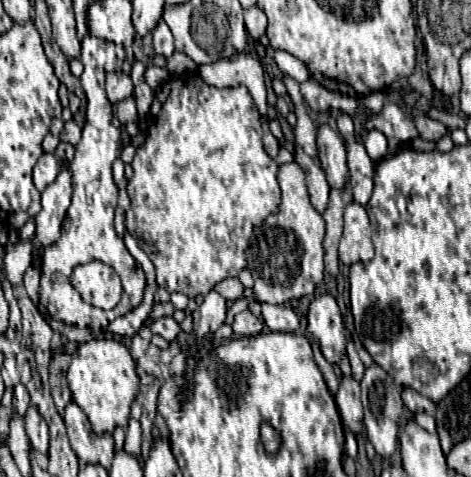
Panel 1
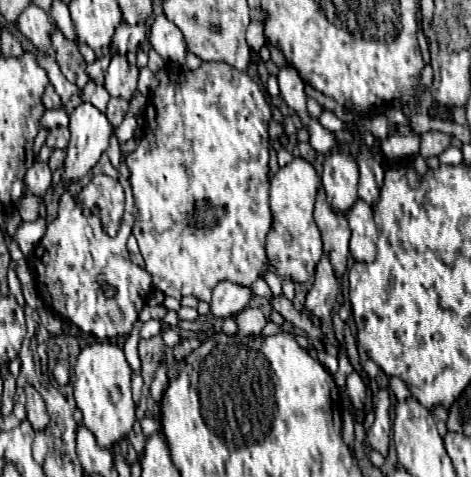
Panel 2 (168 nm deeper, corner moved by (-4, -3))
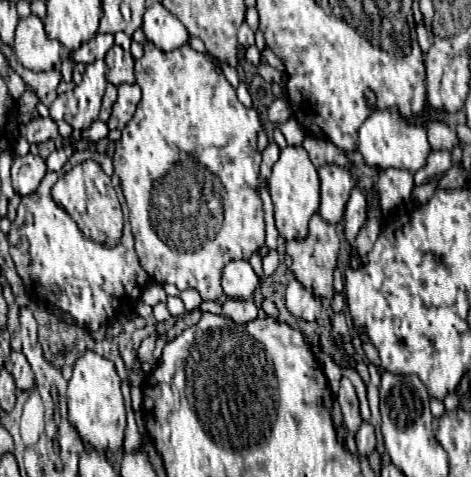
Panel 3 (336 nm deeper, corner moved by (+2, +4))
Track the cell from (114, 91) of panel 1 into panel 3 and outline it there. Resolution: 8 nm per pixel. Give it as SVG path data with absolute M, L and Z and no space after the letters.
M113 46L107 56L105 56L105 64L109 68L109 76L107 80L113 86L119 86L123 82L127 84L135 83L134 60L129 52L125 52L121 46Z

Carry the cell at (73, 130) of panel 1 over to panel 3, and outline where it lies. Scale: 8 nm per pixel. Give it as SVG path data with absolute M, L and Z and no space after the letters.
M33 118L21 126L21 134L31 144L41 144L47 140L55 140L59 136L59 128L53 122L53 118Z

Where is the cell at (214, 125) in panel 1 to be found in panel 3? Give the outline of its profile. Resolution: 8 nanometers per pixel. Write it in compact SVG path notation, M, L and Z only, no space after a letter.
M145 42L145 56L141 60L135 60L135 76L137 76L137 84L143 92L143 98L137 106L135 116L125 126L121 140L115 144L115 156L113 156L115 172L121 178L123 194L125 194L127 206L131 210L129 220L131 220L131 230L133 230L133 238L135 238L135 252L141 260L141 266L147 270L149 278L155 280L157 284L175 284L179 290L195 288L201 294L203 300L219 300L219 298L223 298L223 292L221 292L221 286L219 286L223 266L229 260L241 260L241 258L249 260L251 254L259 252L259 248L265 244L263 202L259 198L259 164L261 164L261 152L257 150L257 132L261 130L259 114L257 114L255 108L245 108L239 102L239 98L235 94L235 88L215 68L215 64L211 60L207 60L205 54L195 52L191 46L181 46L173 52L161 52L151 42Z

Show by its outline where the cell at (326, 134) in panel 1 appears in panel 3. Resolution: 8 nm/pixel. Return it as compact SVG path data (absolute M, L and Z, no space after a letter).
M325 164L319 168L319 180L321 180L319 214L331 224L339 224L343 218L345 204L349 200L349 192L353 188L351 172L337 164Z

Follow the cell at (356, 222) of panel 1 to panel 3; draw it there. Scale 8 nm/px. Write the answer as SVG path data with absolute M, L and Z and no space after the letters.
M353 188L351 198L347 202L347 208L345 208L345 216L343 216L343 220L345 220L345 238L349 240L349 244L355 242L355 236L357 236L359 228L365 222L365 214L367 214L365 192L361 192L359 188Z

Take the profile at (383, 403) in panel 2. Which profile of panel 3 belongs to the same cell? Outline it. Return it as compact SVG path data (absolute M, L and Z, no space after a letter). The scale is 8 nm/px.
M363 422L359 432L355 434L357 450L361 456L369 456L375 450L375 428L369 422Z

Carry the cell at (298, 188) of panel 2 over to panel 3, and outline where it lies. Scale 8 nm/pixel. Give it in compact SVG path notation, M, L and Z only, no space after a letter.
M287 146L281 150L269 178L271 200L275 206L275 226L285 240L303 240L307 236L307 222L319 208L319 176L303 146Z

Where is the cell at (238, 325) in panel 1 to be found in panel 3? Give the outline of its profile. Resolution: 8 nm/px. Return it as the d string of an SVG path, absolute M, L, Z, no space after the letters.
M227 300L223 304L223 316L235 324L245 324L257 318L257 306L253 300Z

